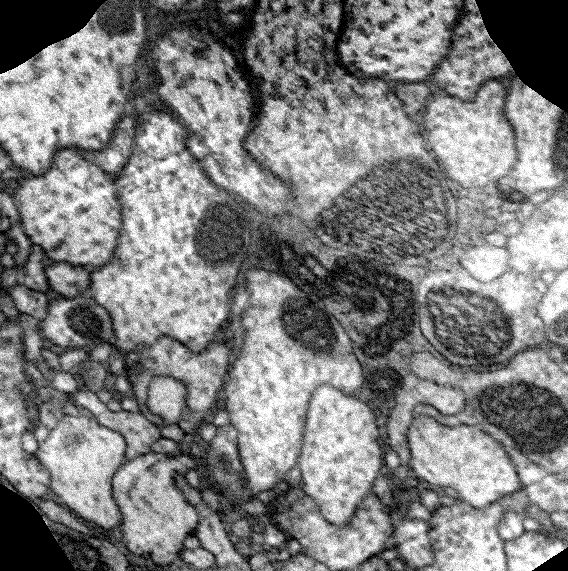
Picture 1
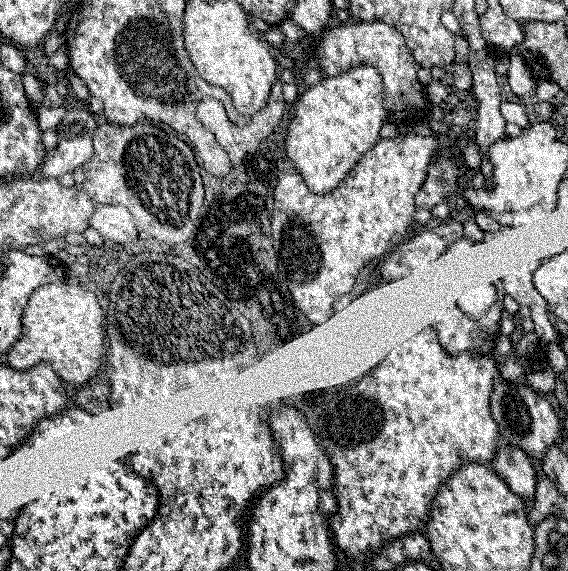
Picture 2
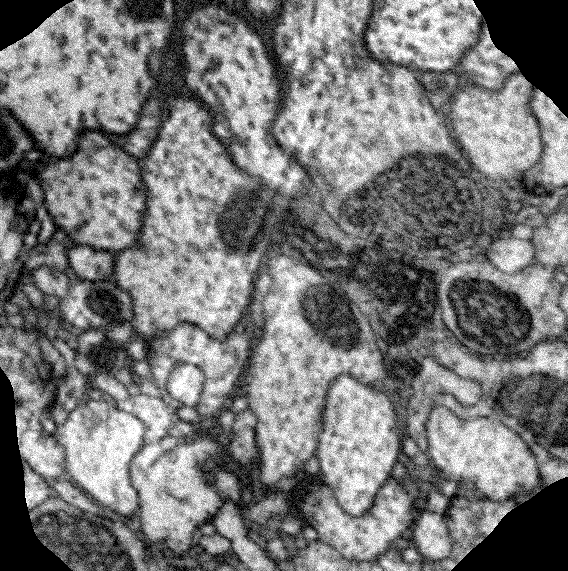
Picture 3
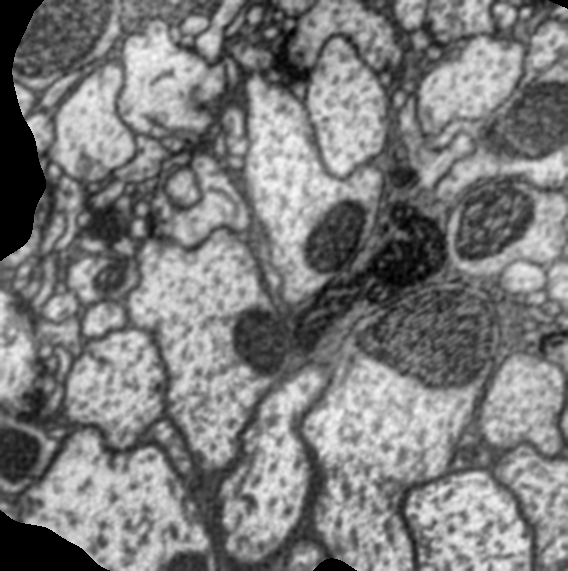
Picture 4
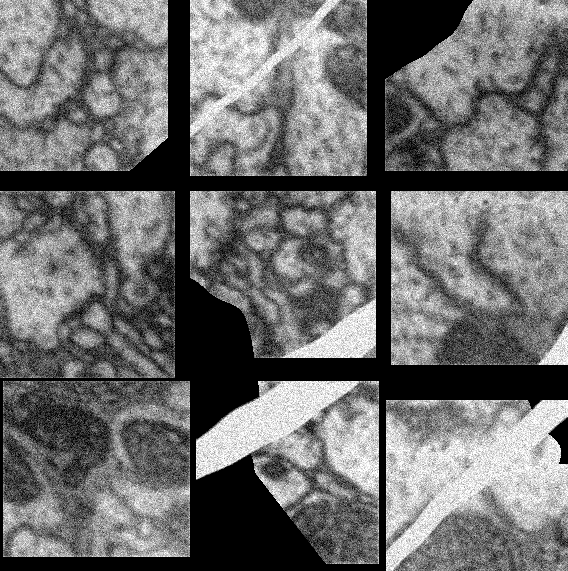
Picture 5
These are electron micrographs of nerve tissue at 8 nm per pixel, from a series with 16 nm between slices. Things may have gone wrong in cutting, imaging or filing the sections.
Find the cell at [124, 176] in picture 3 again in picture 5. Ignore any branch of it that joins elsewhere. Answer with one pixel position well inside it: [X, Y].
[496, 154]

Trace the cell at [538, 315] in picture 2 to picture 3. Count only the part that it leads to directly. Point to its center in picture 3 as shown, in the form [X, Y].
[157, 418]

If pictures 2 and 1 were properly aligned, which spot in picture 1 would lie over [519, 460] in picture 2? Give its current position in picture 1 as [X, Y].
[68, 290]

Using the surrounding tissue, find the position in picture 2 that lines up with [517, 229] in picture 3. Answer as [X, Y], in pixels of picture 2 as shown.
[95, 240]

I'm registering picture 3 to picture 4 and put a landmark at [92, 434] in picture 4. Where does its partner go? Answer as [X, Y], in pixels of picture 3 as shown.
[65, 150]

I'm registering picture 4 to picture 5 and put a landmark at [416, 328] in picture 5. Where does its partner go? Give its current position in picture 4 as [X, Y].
[222, 377]

